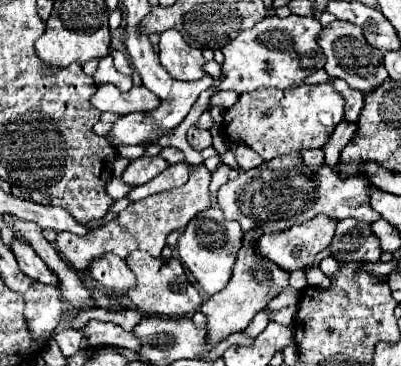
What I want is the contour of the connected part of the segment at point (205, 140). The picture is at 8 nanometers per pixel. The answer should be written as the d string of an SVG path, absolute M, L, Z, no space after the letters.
M191 126L189 128L187 140L189 140L191 148L195 148L199 152L211 146L211 134L209 134L209 130L203 130L203 128L197 128L197 126Z

